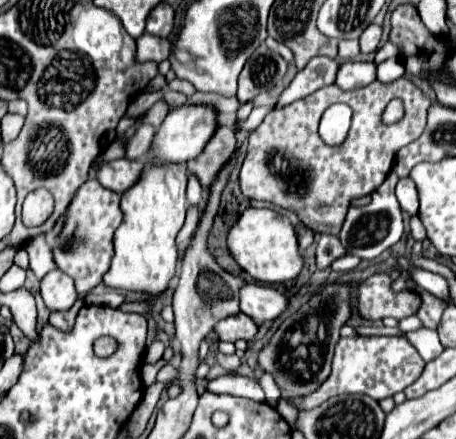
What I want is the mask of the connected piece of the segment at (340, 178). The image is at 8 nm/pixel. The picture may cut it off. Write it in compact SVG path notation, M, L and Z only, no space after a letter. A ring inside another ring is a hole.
M402 76L394 82L388 82L388 84L376 80L358 90L340 90L336 84L324 86L320 90L312 92L310 96L288 104L282 110L272 110L262 120L262 124L250 132L248 154L240 168L240 188L242 188L244 196L248 196L248 198L266 200L280 208L292 210L304 222L304 226L308 226L314 234L338 236L340 228L344 224L350 200L372 194L390 174L396 152L402 146L414 142L424 132L428 106L430 106L430 98L406 76ZM392 98L400 98L404 102L404 116L402 116L402 120L398 120L394 124L384 124L382 114ZM334 102L348 104L354 110L354 118L352 118L352 128L350 128L348 138L340 146L326 146L322 142L322 138L318 136L318 122L320 122L320 116L324 114L324 110Z

